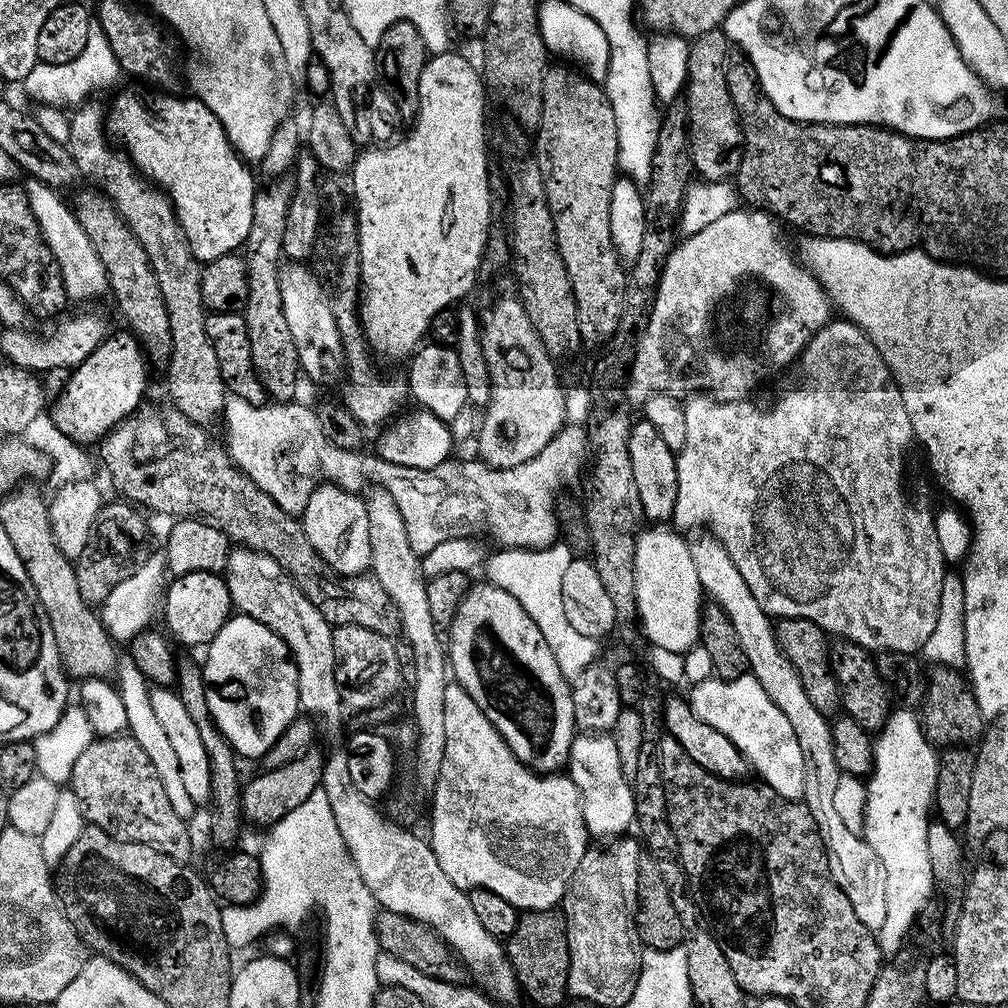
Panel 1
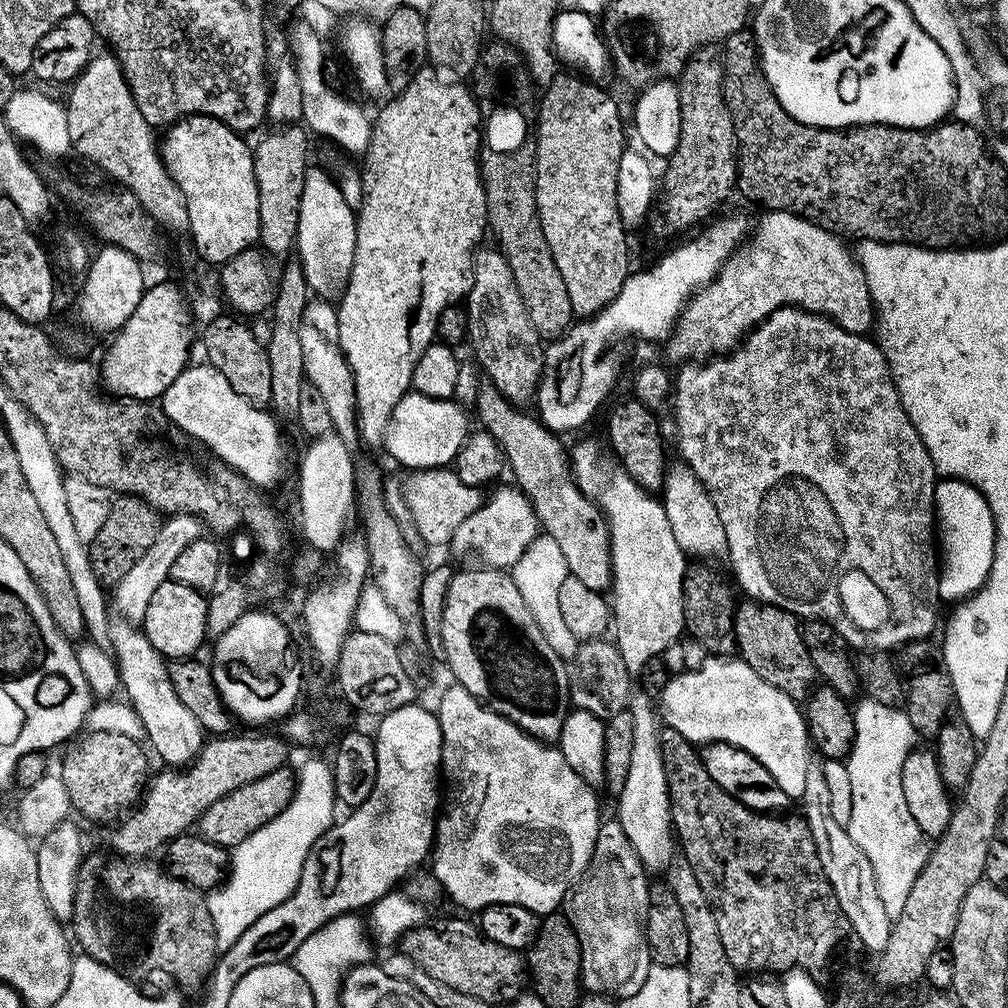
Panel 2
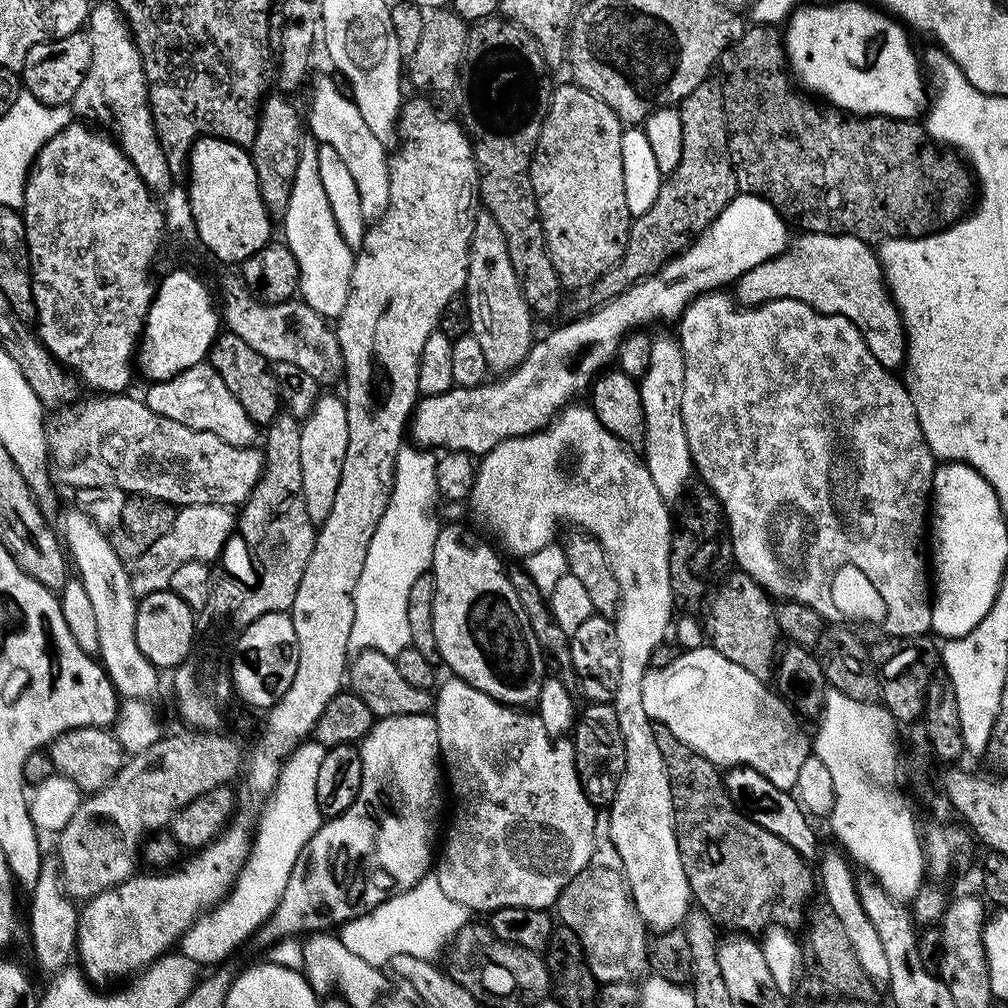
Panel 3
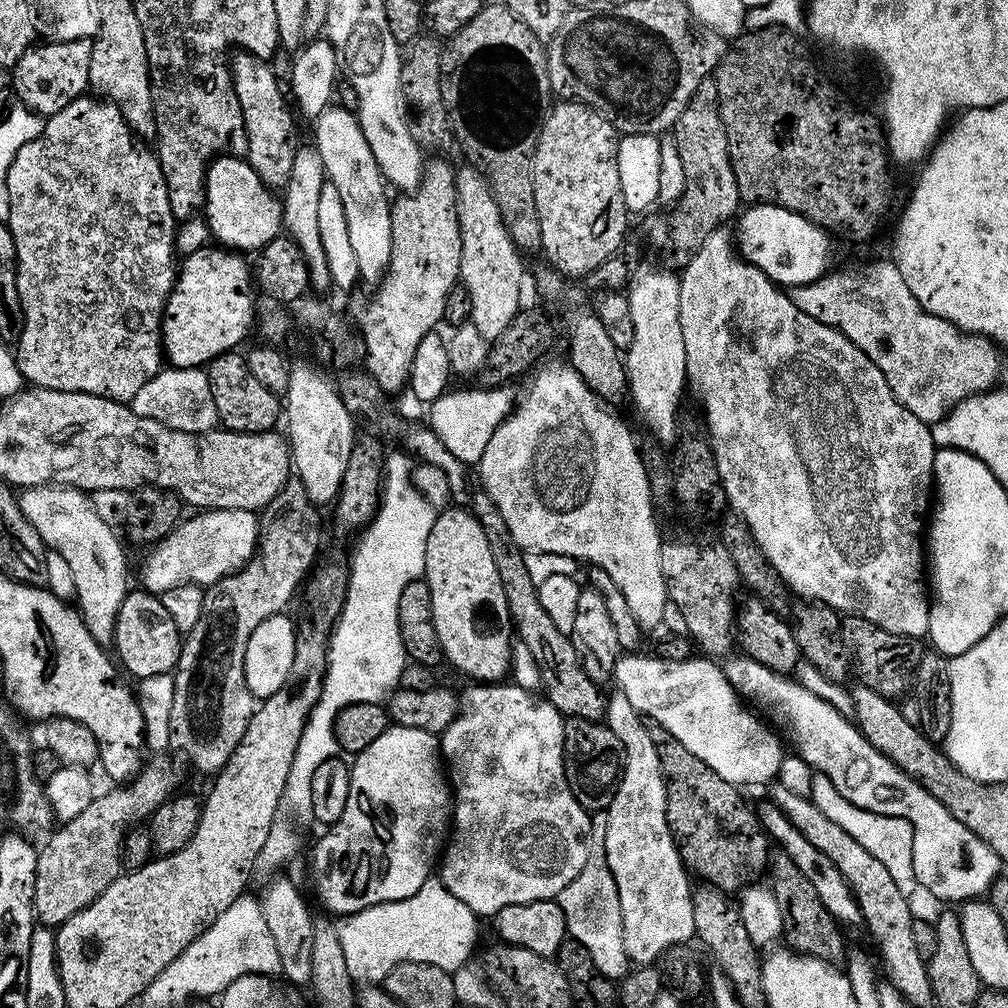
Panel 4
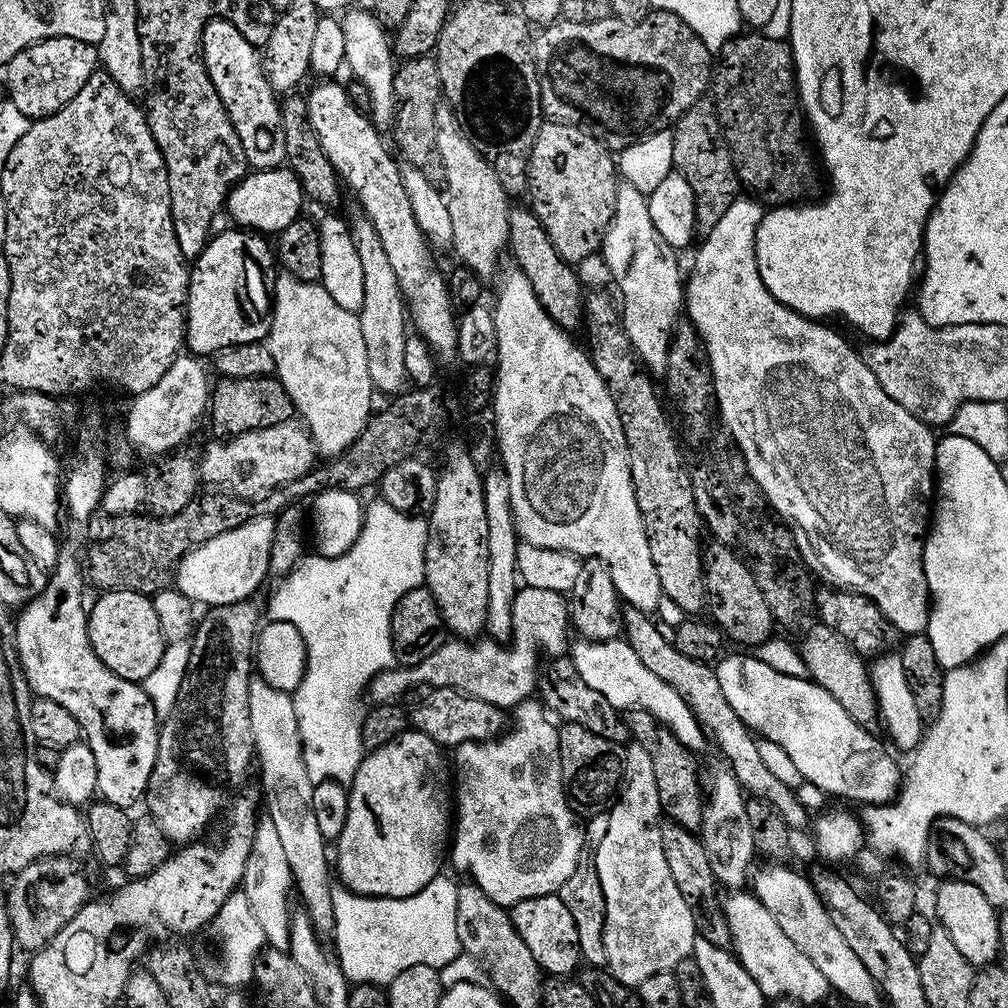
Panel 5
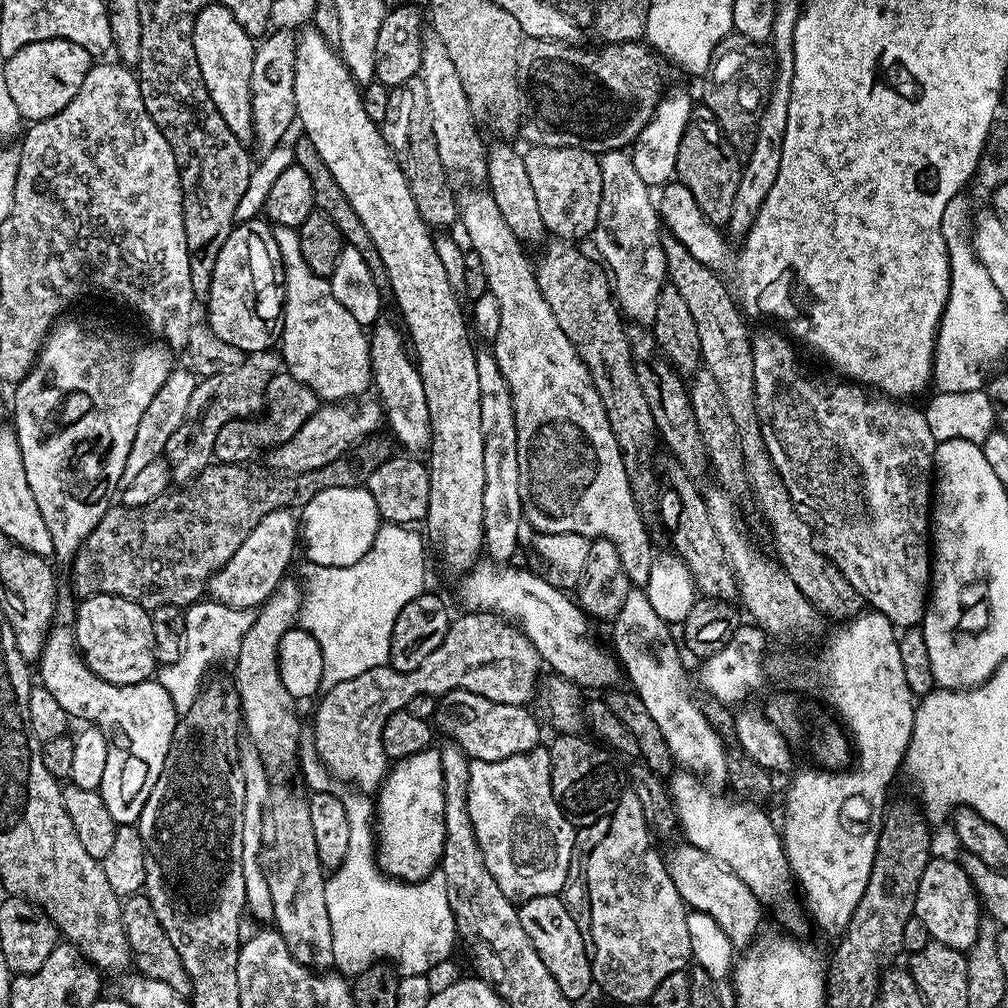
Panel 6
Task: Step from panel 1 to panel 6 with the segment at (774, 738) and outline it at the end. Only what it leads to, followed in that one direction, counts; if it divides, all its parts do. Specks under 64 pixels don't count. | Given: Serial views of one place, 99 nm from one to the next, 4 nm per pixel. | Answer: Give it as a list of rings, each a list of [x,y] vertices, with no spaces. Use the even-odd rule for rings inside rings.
[[[477,562],[476,565],[471,568],[471,570],[463,577],[464,580],[460,584],[460,604],[461,604],[461,609],[470,611],[470,612],[494,612],[498,616],[503,616],[505,620],[509,622],[515,622],[520,631],[524,633],[525,636],[527,636],[528,641],[532,643],[538,650],[540,654],[541,661],[545,665],[548,664],[553,673],[558,676],[564,676],[568,680],[573,680],[575,684],[579,684],[581,689],[584,690],[589,690],[588,688],[604,688],[607,689],[609,686],[607,684],[612,684],[616,680],[616,670],[618,672],[618,664],[615,659],[611,655],[610,657],[607,656],[606,653],[603,652],[602,649],[599,648],[598,645],[596,645],[596,640],[594,637],[591,636],[590,633],[588,633],[588,624],[589,621],[586,619],[586,616],[584,612],[581,611],[580,606],[570,597],[568,598],[567,594],[563,592],[565,589],[563,587],[560,588],[555,588],[554,585],[551,584],[550,581],[548,580],[543,580],[542,577],[540,576],[535,576],[534,573],[532,572],[527,572],[526,569],[524,568],[508,568],[512,566],[497,566],[495,563],[492,562]]]

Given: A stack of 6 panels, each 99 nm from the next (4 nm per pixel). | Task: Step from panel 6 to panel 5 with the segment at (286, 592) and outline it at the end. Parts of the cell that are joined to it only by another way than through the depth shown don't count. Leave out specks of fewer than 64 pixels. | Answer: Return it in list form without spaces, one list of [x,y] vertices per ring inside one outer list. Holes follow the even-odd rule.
[[[253,678],[249,684],[250,734],[255,763],[260,763],[260,784],[264,787],[262,804],[268,816],[274,820],[292,871],[295,891],[300,891],[306,913],[318,933],[328,934],[335,926],[331,905],[334,884],[328,881],[330,852],[324,849],[326,841],[314,814],[314,782],[307,776],[306,763],[303,762],[303,746],[294,702],[289,693],[274,690],[265,680]]]

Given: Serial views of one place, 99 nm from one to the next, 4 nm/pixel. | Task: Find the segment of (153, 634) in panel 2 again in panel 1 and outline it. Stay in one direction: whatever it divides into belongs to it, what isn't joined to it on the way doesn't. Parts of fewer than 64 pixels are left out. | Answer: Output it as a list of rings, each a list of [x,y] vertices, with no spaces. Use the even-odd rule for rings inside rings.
[[[215,572],[182,573],[172,581],[174,581],[172,585],[171,583],[167,585],[168,593],[166,588],[162,596],[165,624],[163,627],[167,635],[180,644],[207,646],[234,612],[227,582],[223,575]]]

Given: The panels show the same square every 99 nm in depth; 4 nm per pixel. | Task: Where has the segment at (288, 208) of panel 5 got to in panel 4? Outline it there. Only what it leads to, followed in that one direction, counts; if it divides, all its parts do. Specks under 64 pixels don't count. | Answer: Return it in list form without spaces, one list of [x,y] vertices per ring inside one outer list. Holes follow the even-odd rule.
[[[218,156],[208,165],[208,172],[204,175],[204,207],[203,215],[208,215],[208,228],[217,245],[241,254],[259,253],[275,238],[281,235],[283,218],[283,203],[281,197],[273,189],[265,186],[252,169],[247,159],[239,156]]]

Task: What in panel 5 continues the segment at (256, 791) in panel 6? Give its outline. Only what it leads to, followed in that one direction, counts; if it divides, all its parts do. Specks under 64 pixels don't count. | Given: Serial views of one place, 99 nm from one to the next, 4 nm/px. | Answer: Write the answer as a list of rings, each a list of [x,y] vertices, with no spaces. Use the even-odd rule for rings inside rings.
[[[266,812],[261,813],[256,820],[254,842],[251,844],[250,857],[247,858],[240,890],[248,899],[250,910],[264,932],[266,944],[274,950],[284,950],[288,946],[289,917],[292,908],[288,904],[288,890],[290,892],[293,886],[292,871],[286,853],[283,852],[274,820]]]

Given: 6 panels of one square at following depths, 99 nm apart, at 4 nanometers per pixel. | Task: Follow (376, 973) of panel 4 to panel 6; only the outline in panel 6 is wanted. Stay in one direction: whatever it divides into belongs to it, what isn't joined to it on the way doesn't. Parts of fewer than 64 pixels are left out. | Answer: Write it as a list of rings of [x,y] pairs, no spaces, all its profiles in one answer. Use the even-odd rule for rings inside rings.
[[[342,788],[336,794],[340,801],[343,802],[346,810],[346,822],[349,823],[350,837],[349,845],[346,850],[346,858],[326,879],[325,884],[325,901],[330,918],[330,926],[332,926],[333,950],[334,950],[334,965],[333,967],[341,974],[347,977],[355,977],[356,974],[364,972],[370,965],[381,962],[391,962],[395,967],[398,967],[399,973],[403,976],[421,976],[426,975],[429,970],[434,968],[436,964],[449,959],[453,953],[454,942],[457,943],[458,933],[456,923],[453,918],[453,911],[450,910],[449,899],[446,891],[446,876],[437,868],[428,876],[428,879],[421,881],[401,881],[395,878],[389,878],[378,863],[378,854],[376,851],[375,839],[375,803],[369,797],[353,788]]]

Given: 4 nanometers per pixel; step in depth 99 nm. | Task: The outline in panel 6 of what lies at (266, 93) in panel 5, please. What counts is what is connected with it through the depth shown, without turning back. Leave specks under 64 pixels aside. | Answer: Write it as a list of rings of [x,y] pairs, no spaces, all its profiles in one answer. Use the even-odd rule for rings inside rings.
[[[210,2],[196,15],[196,21],[192,27],[192,41],[194,42],[194,54],[198,58],[198,70],[202,70],[202,82],[206,82],[206,90],[218,110],[222,114],[222,122],[230,126],[230,134],[238,138],[241,144],[248,146],[253,143],[252,134],[252,95],[250,94],[250,70],[254,66],[254,54],[256,44],[253,37],[248,35],[246,29],[240,25],[238,18],[226,6],[219,2]]]

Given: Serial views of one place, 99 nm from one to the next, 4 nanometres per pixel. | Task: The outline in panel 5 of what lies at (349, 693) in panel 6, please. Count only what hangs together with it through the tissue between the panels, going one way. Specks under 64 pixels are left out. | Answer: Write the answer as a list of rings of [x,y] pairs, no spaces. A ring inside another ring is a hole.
[[[524,586],[514,598],[512,638],[507,646],[491,638],[480,638],[475,642],[464,638],[445,639],[438,650],[430,654],[430,658],[417,664],[393,666],[378,673],[370,683],[370,694],[372,692],[376,702],[396,702],[407,688],[428,684],[429,689],[453,688],[455,692],[464,692],[482,702],[490,702],[495,708],[512,710],[537,691],[538,669],[541,667],[540,644],[549,648],[552,654],[559,653],[567,632],[570,632],[570,615],[565,593]]]

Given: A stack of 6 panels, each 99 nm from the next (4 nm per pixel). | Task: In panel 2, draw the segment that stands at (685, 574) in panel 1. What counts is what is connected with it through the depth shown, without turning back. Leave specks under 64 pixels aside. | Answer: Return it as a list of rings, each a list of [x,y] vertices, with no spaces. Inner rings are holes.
[[[592,440],[570,448],[570,467],[582,494],[603,513],[612,552],[610,612],[614,617],[614,643],[629,672],[638,674],[648,660],[655,660],[684,632],[682,582],[686,571],[684,552],[674,542],[663,503],[645,492],[611,455],[602,454]]]

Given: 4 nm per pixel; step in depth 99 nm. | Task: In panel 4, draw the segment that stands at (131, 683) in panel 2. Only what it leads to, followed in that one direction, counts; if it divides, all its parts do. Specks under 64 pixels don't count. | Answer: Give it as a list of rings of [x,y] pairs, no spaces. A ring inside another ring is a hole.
[[[37,484],[19,493],[20,512],[41,535],[51,551],[62,554],[74,570],[76,587],[75,603],[84,618],[86,630],[93,638],[108,646],[116,638],[116,615],[125,596],[130,591],[128,585],[128,564],[124,561],[124,548],[117,533],[94,510],[89,493],[63,484]]]

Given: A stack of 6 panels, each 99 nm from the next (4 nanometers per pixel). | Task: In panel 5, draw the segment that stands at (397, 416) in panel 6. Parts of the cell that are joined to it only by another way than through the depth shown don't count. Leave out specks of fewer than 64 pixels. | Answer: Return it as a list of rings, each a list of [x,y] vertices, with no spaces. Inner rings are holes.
[[[357,215],[357,220],[351,221],[350,229],[354,246],[357,248],[359,261],[363,269],[363,303],[359,310],[359,318],[362,326],[363,341],[366,342],[366,357],[369,362],[369,374],[372,379],[373,389],[380,392],[396,392],[408,380],[405,365],[405,347],[408,340],[406,328],[406,301],[400,293],[398,278],[394,278],[394,270],[390,270],[390,258],[386,258],[386,250],[382,250],[382,242],[374,230],[374,226],[368,221],[367,216]]]

